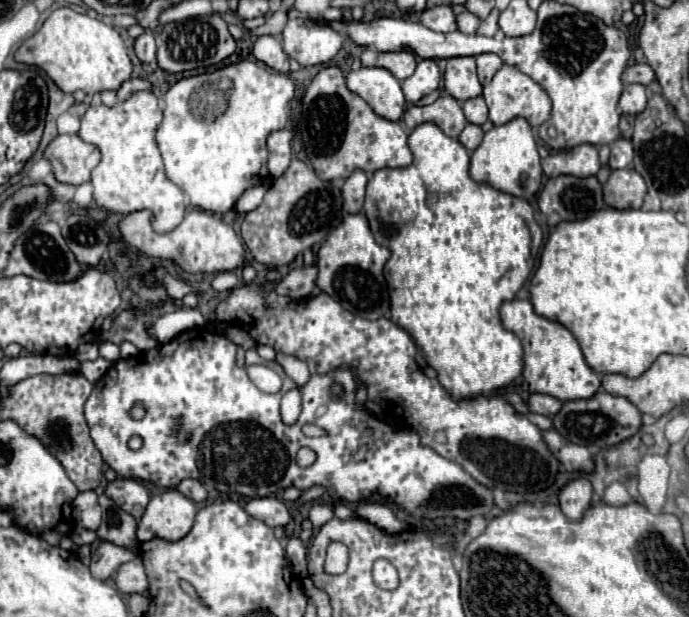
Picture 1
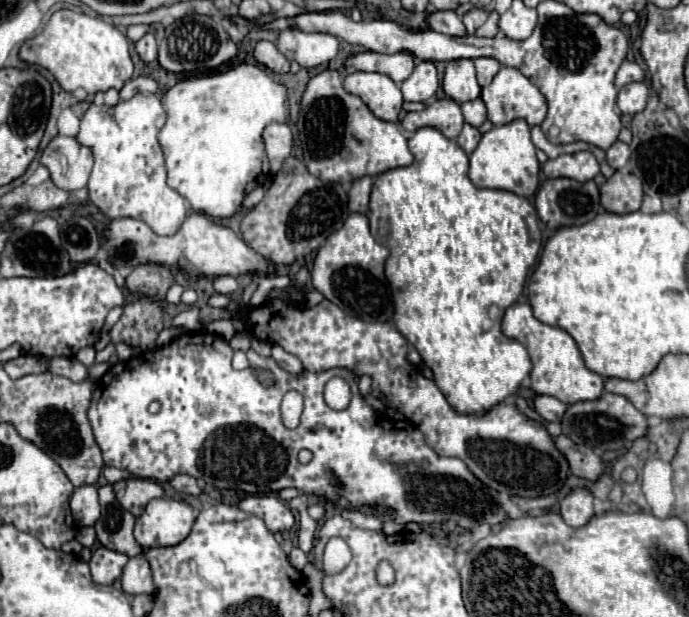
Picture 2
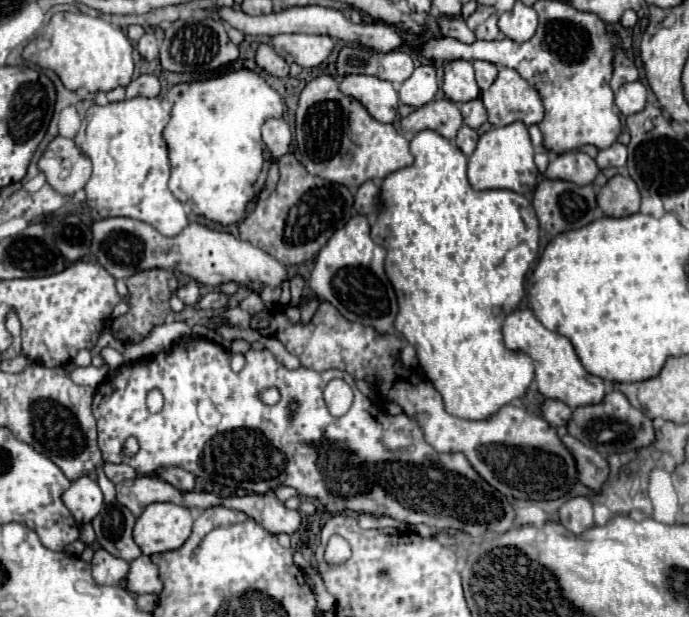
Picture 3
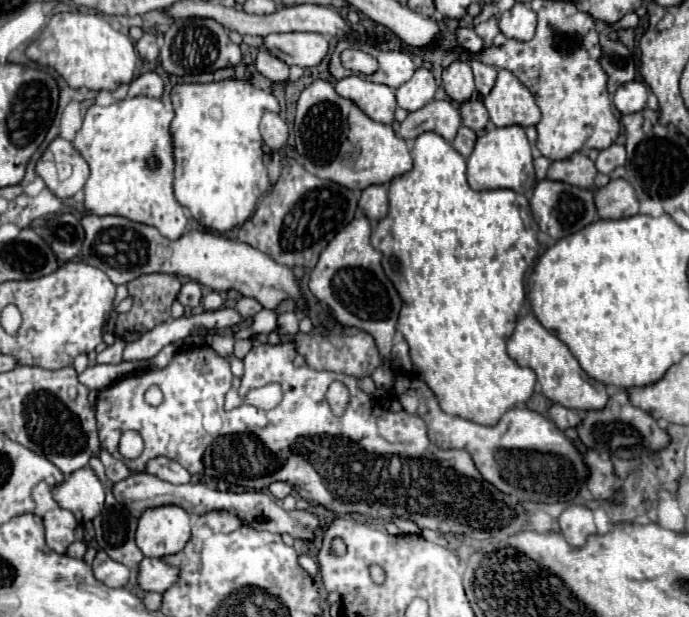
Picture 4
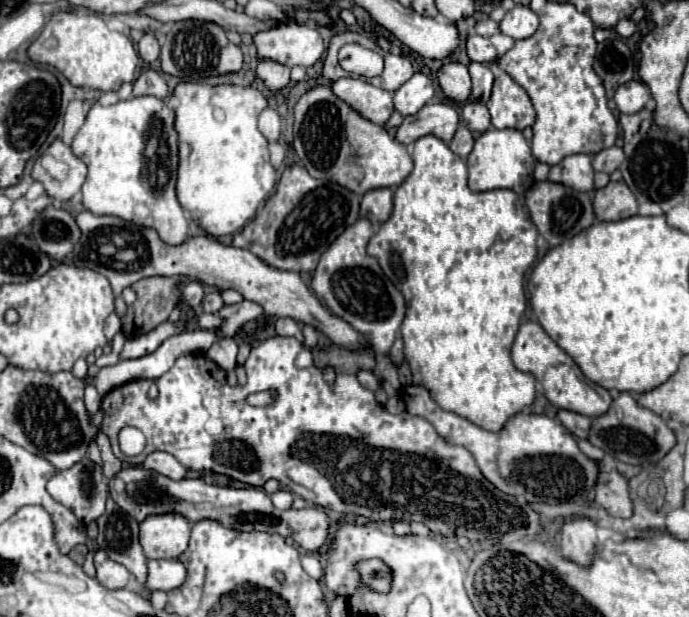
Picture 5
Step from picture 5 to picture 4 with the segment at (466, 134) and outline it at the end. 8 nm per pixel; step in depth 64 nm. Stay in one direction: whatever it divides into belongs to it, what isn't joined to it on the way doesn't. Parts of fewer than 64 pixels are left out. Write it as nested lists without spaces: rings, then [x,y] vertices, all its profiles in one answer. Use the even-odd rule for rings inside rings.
[[[460,126],[456,138],[452,140],[452,146],[454,146],[456,152],[460,152],[464,158],[468,158],[472,154],[472,150],[474,150],[474,142],[476,142],[476,134],[470,128]]]

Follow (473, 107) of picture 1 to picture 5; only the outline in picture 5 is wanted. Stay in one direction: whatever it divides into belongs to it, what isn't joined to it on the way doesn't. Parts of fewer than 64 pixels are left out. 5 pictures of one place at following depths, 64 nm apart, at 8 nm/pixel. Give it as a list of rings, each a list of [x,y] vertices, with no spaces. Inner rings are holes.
[[[468,102],[462,110],[462,118],[470,130],[486,132],[490,128],[490,112],[482,102]]]

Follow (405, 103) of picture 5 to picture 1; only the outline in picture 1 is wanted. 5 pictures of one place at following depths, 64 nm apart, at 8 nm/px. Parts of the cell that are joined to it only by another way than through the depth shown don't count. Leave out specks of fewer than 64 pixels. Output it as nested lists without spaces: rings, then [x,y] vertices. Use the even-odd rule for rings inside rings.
[[[420,60],[416,72],[402,82],[402,90],[408,104],[418,102],[420,98],[432,94],[440,84],[440,70],[434,60]]]

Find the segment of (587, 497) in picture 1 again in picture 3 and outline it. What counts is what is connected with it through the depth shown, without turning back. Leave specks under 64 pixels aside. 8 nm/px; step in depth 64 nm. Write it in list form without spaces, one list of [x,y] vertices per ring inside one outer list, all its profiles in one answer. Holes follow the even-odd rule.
[[[572,498],[566,502],[558,512],[558,522],[568,530],[574,532],[574,536],[580,536],[586,532],[586,528],[594,526],[592,518],[592,504],[588,498]]]

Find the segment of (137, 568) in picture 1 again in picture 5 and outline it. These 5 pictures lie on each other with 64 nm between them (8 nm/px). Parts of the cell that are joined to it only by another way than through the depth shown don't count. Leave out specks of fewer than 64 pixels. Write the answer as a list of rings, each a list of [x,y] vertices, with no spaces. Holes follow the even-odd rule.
[[[148,560],[148,588],[170,592],[186,582],[186,566],[180,560]]]

